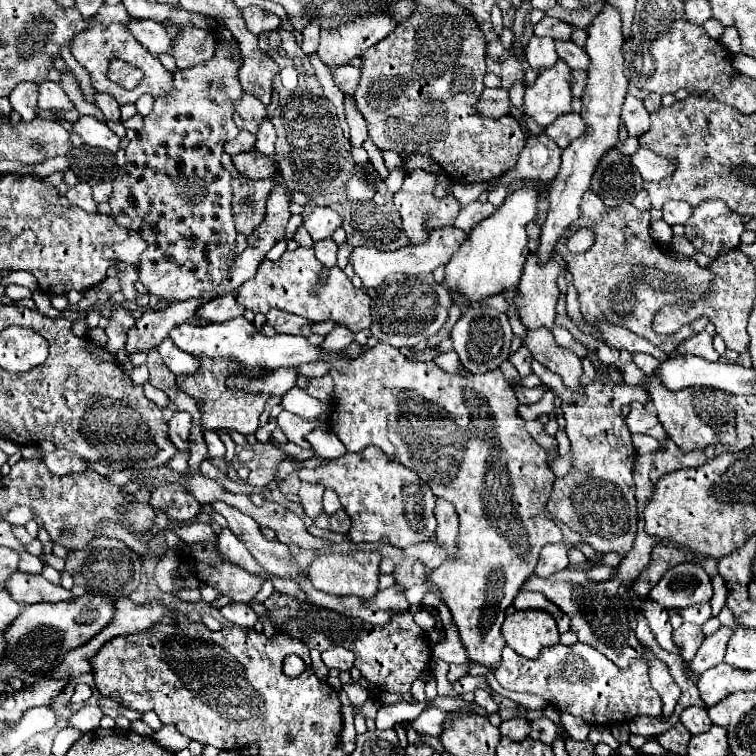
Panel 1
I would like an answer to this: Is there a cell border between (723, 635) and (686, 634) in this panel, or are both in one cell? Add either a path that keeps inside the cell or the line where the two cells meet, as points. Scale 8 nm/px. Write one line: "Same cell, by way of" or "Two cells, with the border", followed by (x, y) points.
Two cells, with the border (688, 665), (695, 658), (695, 655), (697, 654), (699, 647), (701, 647), (703, 641), (705, 641), (706, 638)

